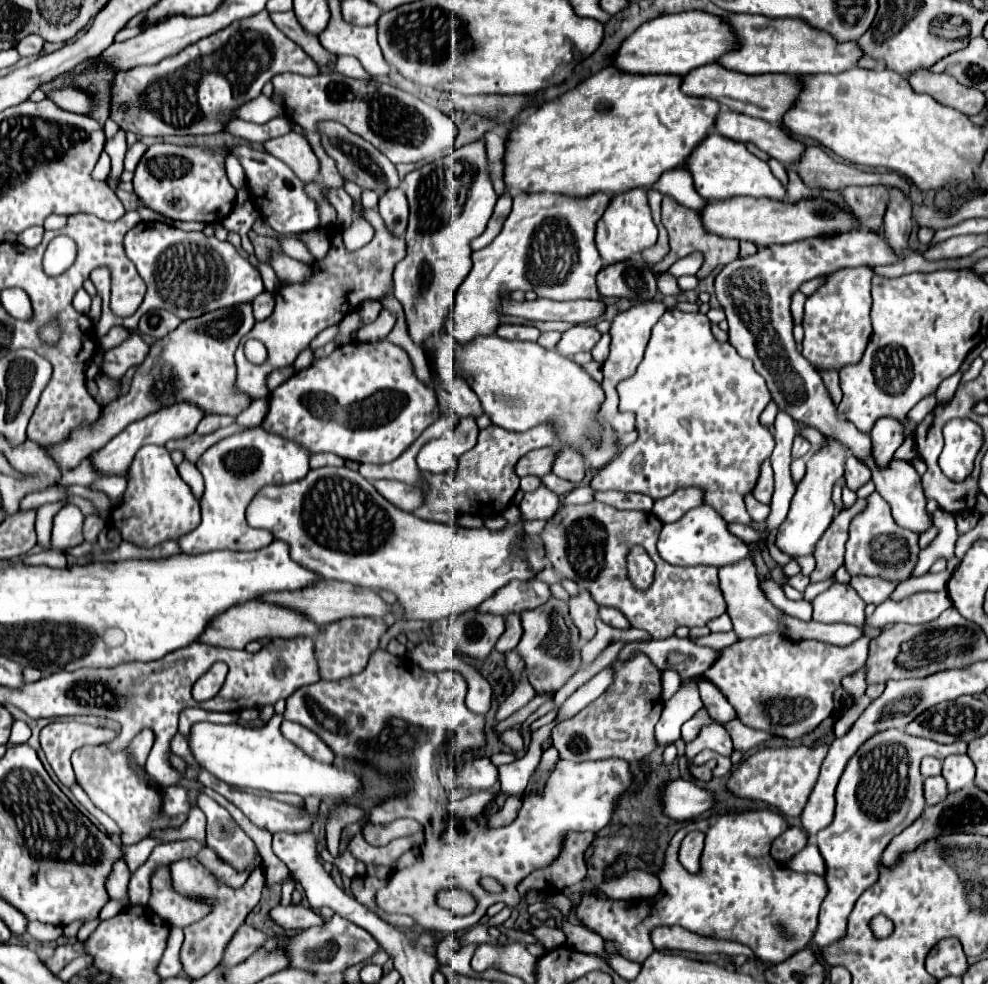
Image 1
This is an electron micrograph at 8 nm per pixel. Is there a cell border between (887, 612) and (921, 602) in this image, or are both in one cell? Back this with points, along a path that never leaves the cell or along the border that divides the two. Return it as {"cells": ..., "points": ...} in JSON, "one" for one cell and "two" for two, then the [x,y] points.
{"cells":"one","points":[[904,607]]}

